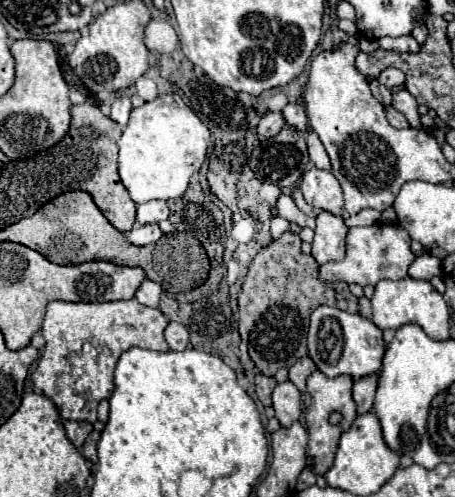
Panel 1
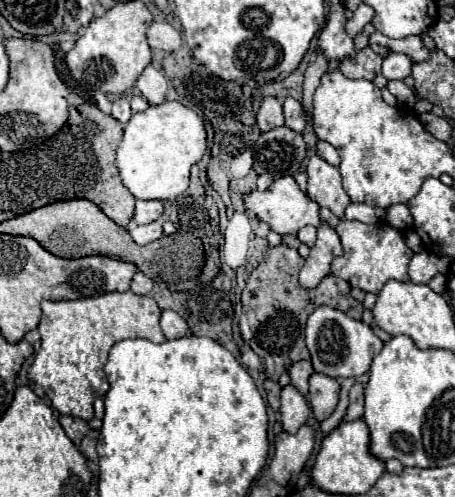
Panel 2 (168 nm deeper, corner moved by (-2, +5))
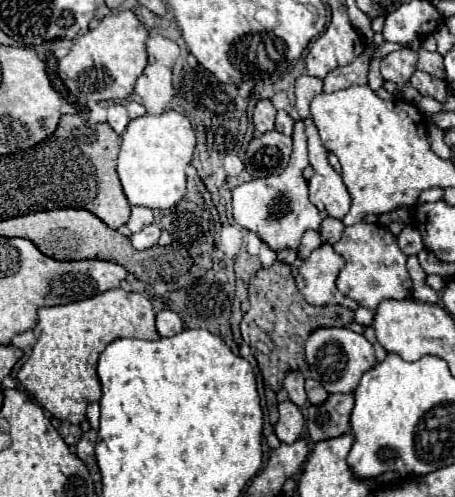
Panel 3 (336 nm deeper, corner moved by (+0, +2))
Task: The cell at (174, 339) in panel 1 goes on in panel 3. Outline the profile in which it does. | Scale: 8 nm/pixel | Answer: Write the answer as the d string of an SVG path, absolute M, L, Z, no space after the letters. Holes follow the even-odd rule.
M160 311L156 313L156 329L160 337L170 337L170 335L180 333L184 327L182 327L180 317L174 311Z

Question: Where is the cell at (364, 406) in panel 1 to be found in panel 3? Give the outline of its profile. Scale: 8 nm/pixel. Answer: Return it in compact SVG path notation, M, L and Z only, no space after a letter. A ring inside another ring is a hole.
M344 393L330 395L322 405L310 405L306 419L310 439L318 443L348 433L352 407L354 407L354 397Z

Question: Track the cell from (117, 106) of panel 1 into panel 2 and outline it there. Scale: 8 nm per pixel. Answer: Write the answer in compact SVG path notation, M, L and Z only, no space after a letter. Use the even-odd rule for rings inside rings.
M120 96L116 102L114 102L114 106L112 106L112 116L118 120L118 122L122 122L122 124L126 124L128 120L130 120L130 102L128 102L128 98L126 96Z

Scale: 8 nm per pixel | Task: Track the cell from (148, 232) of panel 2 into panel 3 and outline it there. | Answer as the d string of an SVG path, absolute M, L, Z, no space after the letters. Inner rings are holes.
M152 223L152 225L144 227L142 231L134 233L134 235L130 237L130 241L132 241L132 247L134 247L134 249L142 251L142 249L148 249L148 247L156 245L156 243L158 243L158 237L160 237L160 227Z

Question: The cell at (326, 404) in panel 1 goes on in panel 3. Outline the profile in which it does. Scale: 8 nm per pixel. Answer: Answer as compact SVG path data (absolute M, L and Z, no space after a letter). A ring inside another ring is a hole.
M306 379L306 393L308 393L308 401L312 405L320 405L320 403L324 403L328 399L326 389L314 379Z

